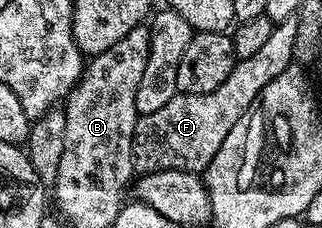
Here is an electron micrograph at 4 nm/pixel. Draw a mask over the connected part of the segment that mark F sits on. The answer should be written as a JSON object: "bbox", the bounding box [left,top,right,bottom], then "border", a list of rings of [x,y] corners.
{"bbox":[131,16,297,175],"border":[[[297,16],[277,24],[262,48],[251,57],[237,60],[229,77],[214,92],[177,93],[157,112],[139,116],[131,143],[133,170],[140,175],[160,170],[206,171],[230,129],[251,110],[262,89],[293,64],[296,29]]]}

